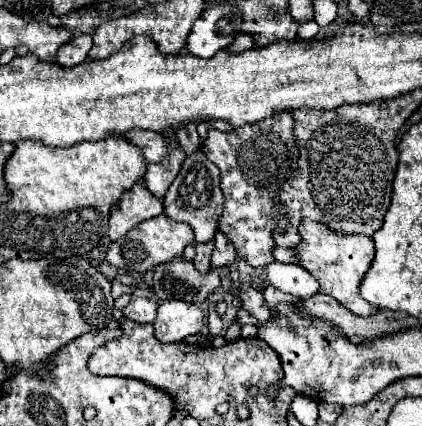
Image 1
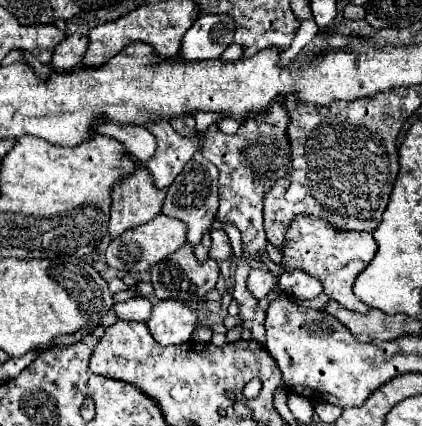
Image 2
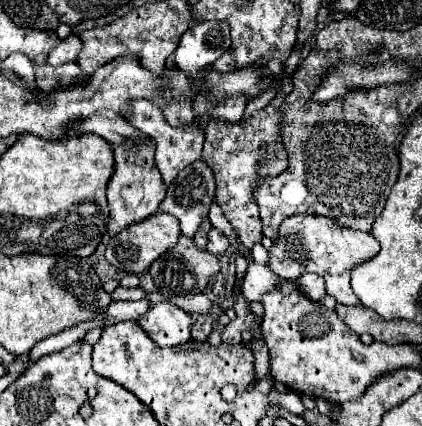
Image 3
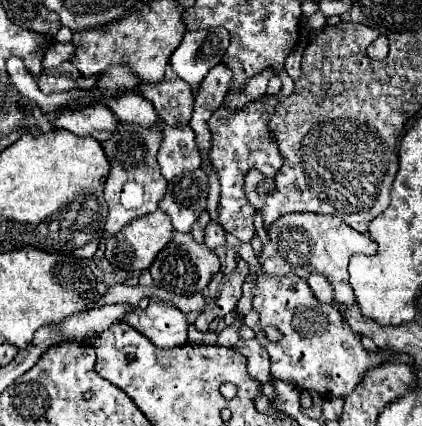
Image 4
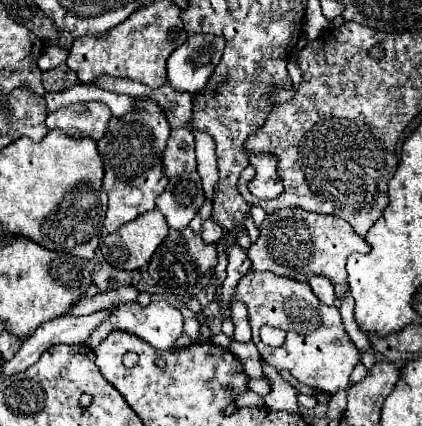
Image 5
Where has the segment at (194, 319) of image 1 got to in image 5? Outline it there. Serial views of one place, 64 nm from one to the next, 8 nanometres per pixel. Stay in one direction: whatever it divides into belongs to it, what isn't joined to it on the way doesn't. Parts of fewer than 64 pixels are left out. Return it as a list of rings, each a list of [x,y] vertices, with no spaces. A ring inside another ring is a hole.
[[[162,300],[160,302],[150,302],[146,308],[142,308],[138,302],[136,304],[120,304],[116,308],[116,312],[104,324],[100,324],[100,328],[96,332],[92,332],[92,336],[86,340],[86,344],[90,348],[94,348],[96,344],[100,344],[100,340],[104,340],[104,336],[108,336],[108,332],[112,328],[120,328],[120,330],[128,330],[128,332],[140,336],[142,340],[146,340],[148,344],[152,344],[158,350],[168,350],[182,336],[182,332],[184,332],[182,326],[184,326],[182,312],[168,302],[162,302]]]

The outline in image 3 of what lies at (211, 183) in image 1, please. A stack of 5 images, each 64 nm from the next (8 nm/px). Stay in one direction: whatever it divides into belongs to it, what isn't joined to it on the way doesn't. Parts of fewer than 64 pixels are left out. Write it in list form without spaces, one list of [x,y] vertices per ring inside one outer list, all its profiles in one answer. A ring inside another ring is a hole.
[[[200,158],[200,160],[196,160],[194,164],[186,166],[186,168],[176,176],[176,180],[168,186],[166,198],[164,198],[162,204],[160,204],[160,212],[166,212],[166,214],[176,216],[176,218],[180,220],[180,230],[182,230],[182,234],[188,236],[188,238],[194,238],[194,234],[198,232],[200,224],[208,218],[208,210],[210,210],[210,206],[212,206],[214,190],[216,190],[214,172],[212,172],[212,168]]]

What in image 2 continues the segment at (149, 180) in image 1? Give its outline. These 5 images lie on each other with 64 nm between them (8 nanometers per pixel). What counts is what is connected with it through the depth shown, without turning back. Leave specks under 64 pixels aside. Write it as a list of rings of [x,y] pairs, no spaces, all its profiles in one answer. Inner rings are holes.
[[[170,122],[158,124],[150,130],[158,140],[158,150],[156,156],[146,162],[146,168],[154,186],[158,190],[166,190],[198,150],[198,134],[194,138],[184,138],[170,126]]]

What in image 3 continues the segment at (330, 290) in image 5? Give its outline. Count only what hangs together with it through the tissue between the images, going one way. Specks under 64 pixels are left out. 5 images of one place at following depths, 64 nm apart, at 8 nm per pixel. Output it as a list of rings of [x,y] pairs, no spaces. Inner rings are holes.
[[[304,274],[304,276],[298,276],[296,280],[292,280],[296,284],[296,288],[300,292],[304,292],[304,296],[310,296],[312,300],[320,300],[326,290],[324,290],[324,280],[316,274]]]

